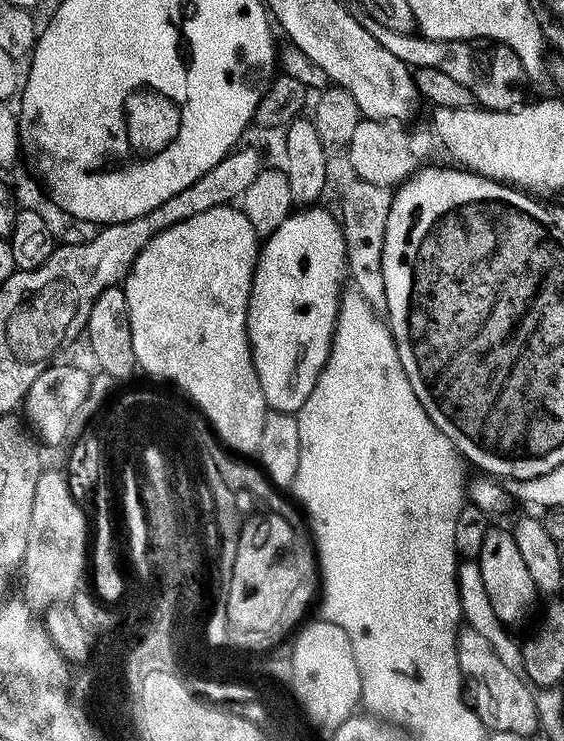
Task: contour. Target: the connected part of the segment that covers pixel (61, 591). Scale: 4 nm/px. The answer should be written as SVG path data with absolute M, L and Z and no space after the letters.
M45 467L34 486L34 515L30 518L30 538L26 538L26 554L22 565L24 588L45 596L48 602L71 598L81 587L80 579L86 576L86 557L90 552L90 520L84 517L82 504L72 496L68 476L56 468Z

